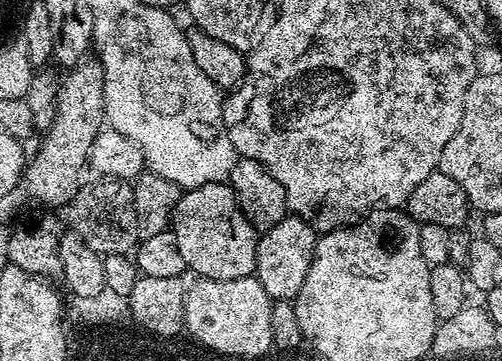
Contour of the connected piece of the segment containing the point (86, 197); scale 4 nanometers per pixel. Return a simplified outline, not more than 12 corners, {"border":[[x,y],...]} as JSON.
{"border":[[93,179],[68,228],[101,256],[141,239],[132,184]]}

